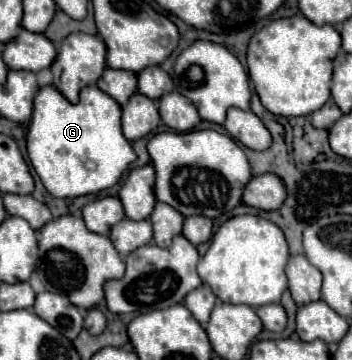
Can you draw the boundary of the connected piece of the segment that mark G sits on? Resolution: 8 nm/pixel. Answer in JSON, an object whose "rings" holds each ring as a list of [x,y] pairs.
{"rings":[[[97,85],[81,89],[77,105],[69,103],[55,87],[39,89],[27,131],[27,153],[45,189],[61,199],[113,187],[129,163],[137,159],[121,131],[121,107],[107,93],[101,93]]]}

